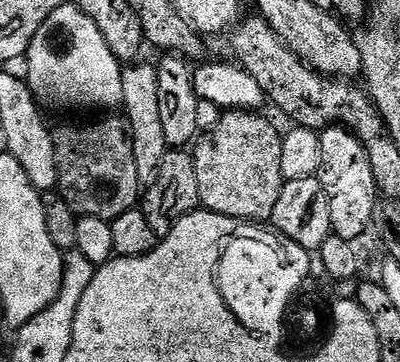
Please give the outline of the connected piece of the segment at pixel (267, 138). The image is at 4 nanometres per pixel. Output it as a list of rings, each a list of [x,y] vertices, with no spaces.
[[[228,109],[221,114],[218,125],[197,138],[194,143],[194,169],[198,173],[198,193],[200,207],[213,211],[215,215],[225,215],[241,221],[268,221],[274,213],[274,205],[280,196],[280,190],[286,182],[282,173],[281,128],[276,128],[268,119],[263,119],[255,110],[238,111]]]

